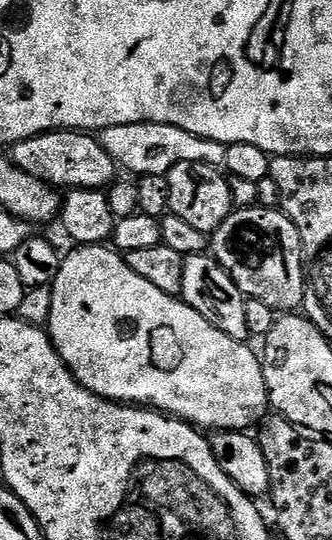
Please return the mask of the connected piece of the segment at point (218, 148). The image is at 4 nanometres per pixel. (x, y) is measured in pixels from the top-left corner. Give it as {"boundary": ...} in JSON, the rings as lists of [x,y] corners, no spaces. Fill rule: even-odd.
{"boundary":[[[141,122],[140,124],[116,124],[112,128],[97,131],[98,143],[112,156],[115,167],[131,170],[134,176],[164,176],[176,164],[185,162],[205,162],[207,166],[221,167],[226,161],[226,146],[207,138],[184,132],[159,122]]]}

